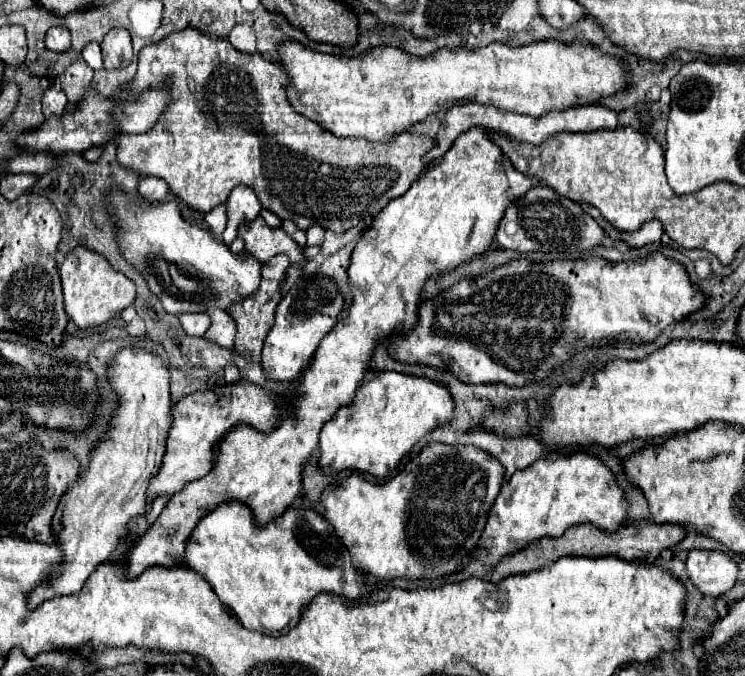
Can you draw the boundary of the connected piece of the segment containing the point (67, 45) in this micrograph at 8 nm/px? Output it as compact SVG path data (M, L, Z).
M64 26L50 28L46 34L46 48L52 52L68 52L72 48L72 36L70 30Z

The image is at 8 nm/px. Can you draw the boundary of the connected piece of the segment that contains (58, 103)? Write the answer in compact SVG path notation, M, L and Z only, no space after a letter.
M50 84L46 88L46 92L42 94L42 114L46 118L50 118L50 116L62 116L66 104L68 104L66 94L62 92L62 88L58 84Z

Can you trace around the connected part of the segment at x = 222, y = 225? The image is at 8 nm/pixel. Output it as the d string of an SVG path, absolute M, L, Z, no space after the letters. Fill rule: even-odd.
M226 204L214 206L210 212L204 214L204 220L208 222L210 230L212 230L216 236L220 236L220 234L226 230L226 220L228 220L228 216L226 216Z

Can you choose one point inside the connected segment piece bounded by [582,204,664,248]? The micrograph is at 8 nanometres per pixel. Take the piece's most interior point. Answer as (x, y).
(651, 231)

